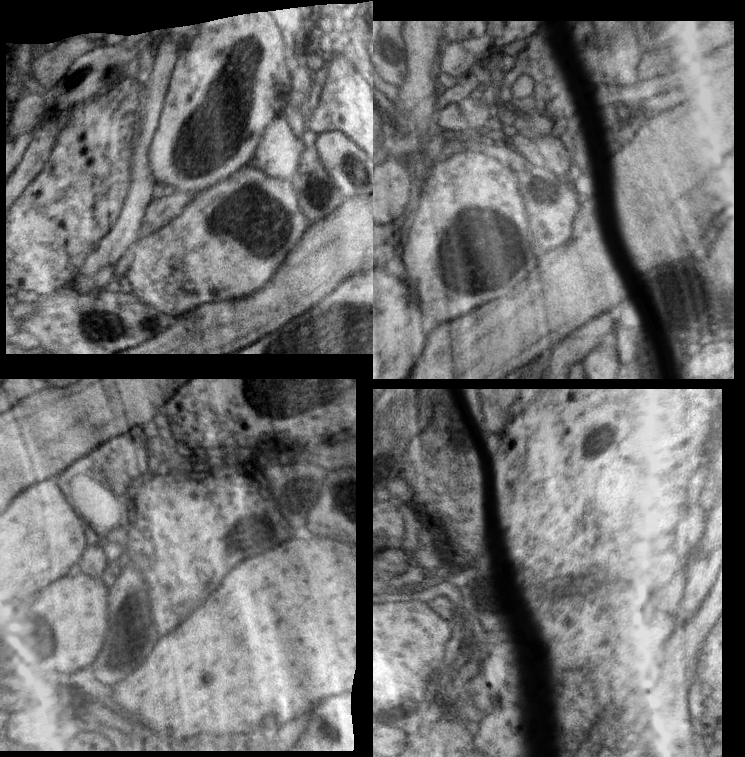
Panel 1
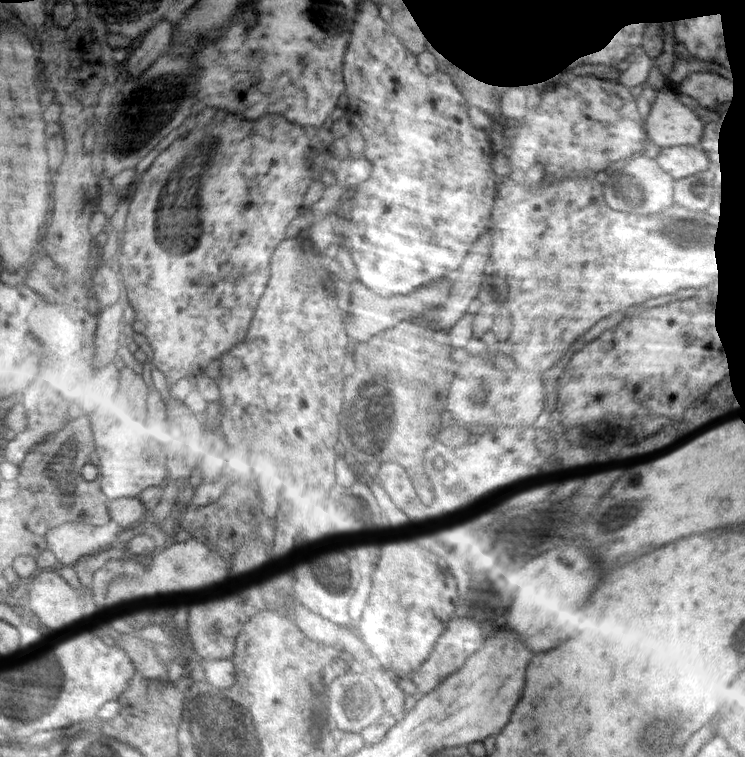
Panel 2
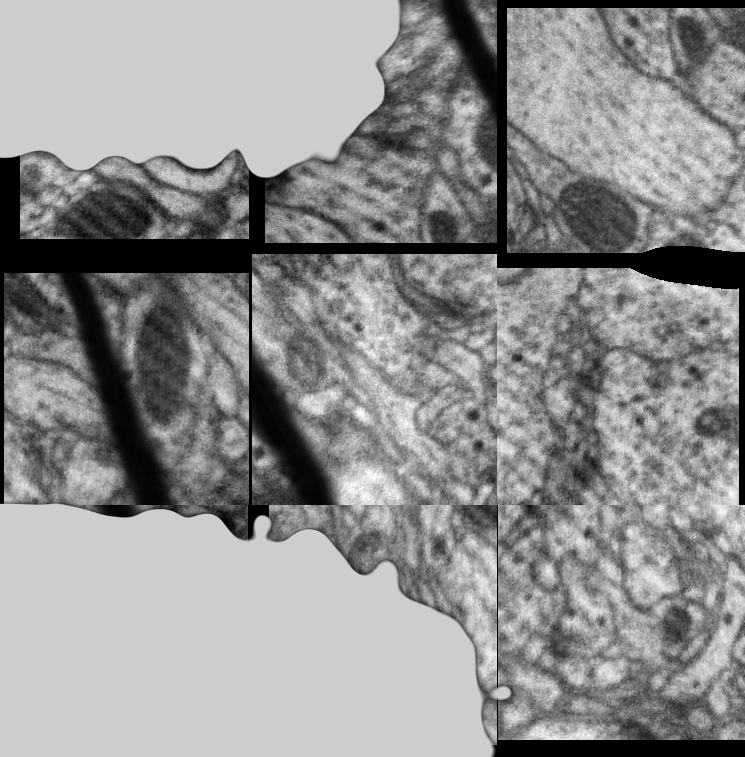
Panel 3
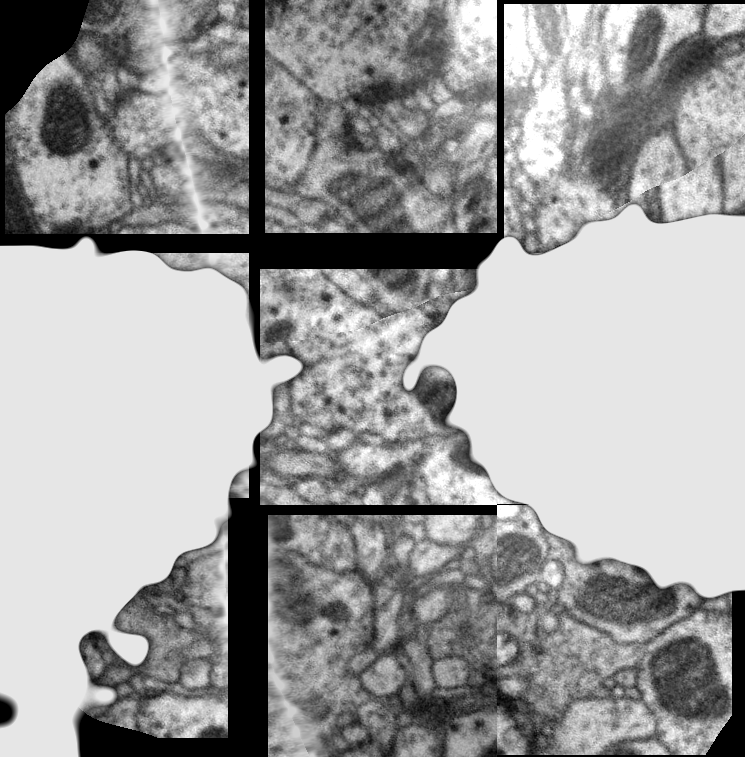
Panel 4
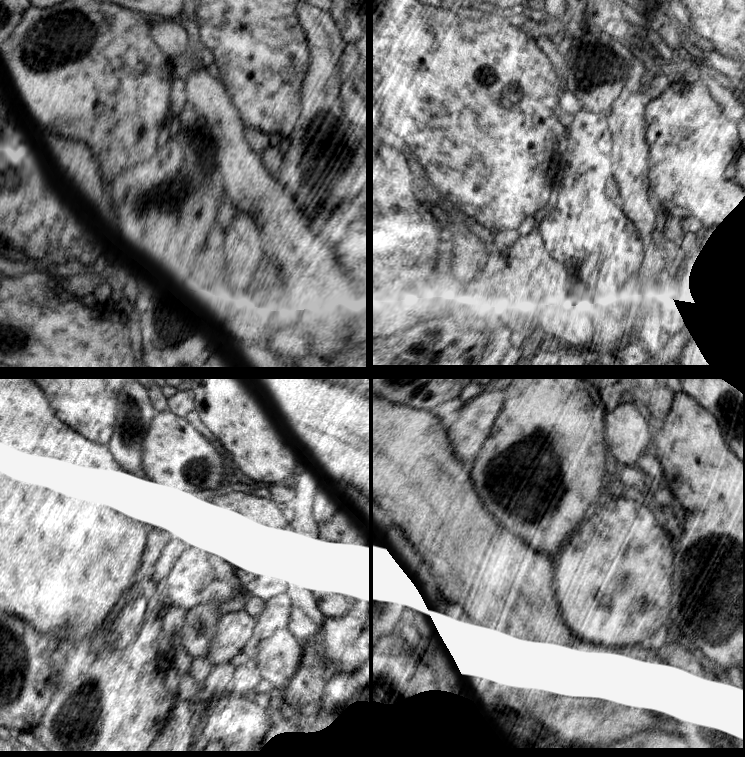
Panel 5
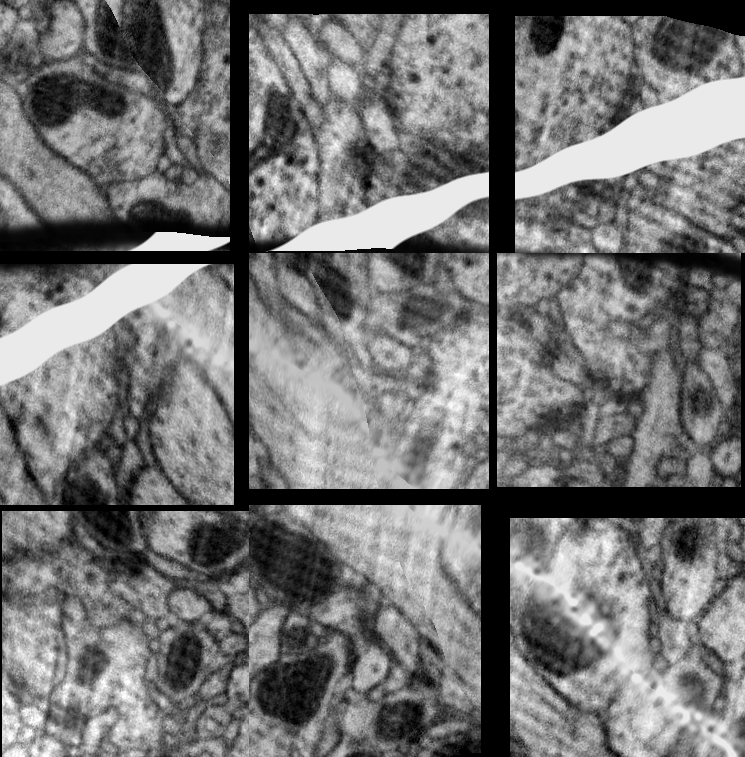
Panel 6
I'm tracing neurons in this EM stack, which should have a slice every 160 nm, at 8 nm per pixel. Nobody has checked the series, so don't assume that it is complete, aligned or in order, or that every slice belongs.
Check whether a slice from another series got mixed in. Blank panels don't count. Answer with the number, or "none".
none

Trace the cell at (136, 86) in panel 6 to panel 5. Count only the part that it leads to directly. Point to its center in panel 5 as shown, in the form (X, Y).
(173, 39)

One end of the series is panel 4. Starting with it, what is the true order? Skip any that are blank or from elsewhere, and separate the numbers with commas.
4, 2, 3, 5, 1, 6

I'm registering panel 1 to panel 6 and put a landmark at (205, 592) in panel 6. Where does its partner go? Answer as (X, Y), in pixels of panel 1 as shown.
(12, 708)

